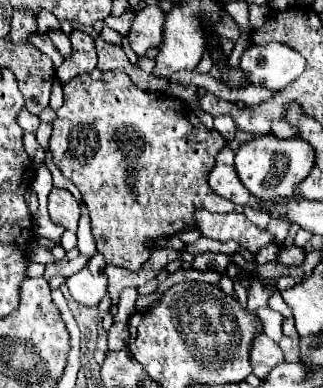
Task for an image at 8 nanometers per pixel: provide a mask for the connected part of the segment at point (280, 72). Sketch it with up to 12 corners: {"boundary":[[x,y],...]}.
{"boundary":[[250,45],[252,85],[286,89],[306,59],[286,45]]}

